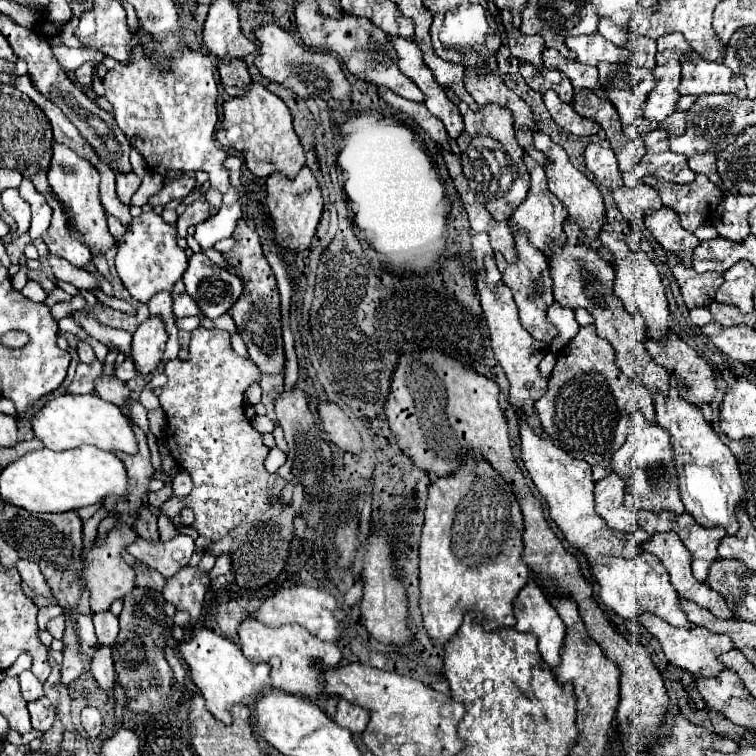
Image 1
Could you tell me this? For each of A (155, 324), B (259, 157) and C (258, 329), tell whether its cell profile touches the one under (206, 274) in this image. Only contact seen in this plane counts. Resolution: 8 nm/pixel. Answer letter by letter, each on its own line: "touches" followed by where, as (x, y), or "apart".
A: apart
B: apart
C: touches (241, 293)

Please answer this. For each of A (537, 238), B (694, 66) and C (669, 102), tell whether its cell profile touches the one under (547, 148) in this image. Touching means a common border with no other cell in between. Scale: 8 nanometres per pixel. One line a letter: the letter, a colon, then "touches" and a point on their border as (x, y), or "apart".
A: touches (552, 192)
B: apart
C: apart

